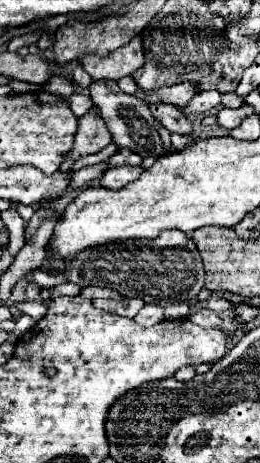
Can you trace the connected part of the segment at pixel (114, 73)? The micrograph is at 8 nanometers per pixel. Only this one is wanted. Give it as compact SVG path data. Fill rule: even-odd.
M140 34L134 40L130 40L126 46L118 48L116 52L110 52L106 56L88 54L82 60L84 70L92 76L92 80L118 80L118 78L130 76L144 62L146 58L144 58Z

